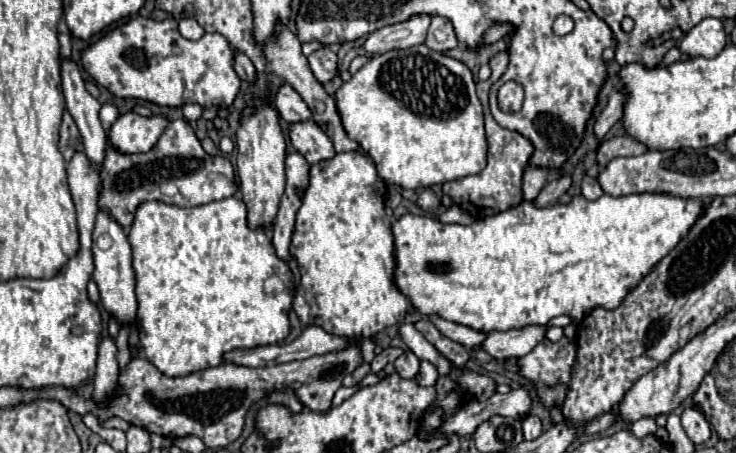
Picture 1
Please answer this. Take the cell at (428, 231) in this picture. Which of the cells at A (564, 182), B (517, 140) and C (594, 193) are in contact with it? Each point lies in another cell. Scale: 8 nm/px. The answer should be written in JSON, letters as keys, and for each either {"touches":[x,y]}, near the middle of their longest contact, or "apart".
{"A":{"touches":[544,206]},"B":{"touches":[499,212]},"C":{"touches":[591,200]}}

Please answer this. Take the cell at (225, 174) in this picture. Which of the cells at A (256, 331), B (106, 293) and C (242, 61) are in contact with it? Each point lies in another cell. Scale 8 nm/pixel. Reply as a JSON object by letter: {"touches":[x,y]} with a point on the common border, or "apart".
{"A":{"touches":[175,204]},"B":{"touches":[113,219]},"C":"apart"}

